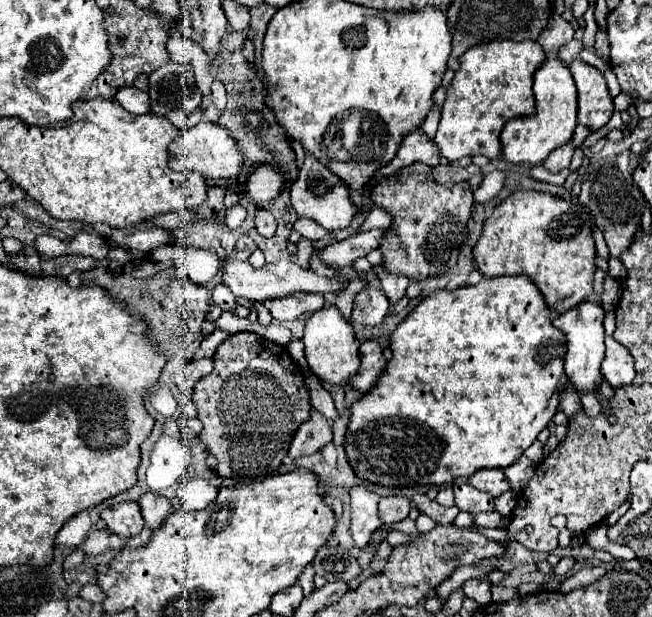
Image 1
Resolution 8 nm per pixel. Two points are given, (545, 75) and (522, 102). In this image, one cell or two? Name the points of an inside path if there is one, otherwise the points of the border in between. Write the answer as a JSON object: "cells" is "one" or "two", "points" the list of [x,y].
{"cells":"two","points":[[501,155],[500,135],[507,122],[519,116],[535,115],[536,100],[533,94],[533,76],[538,65],[544,62],[545,56]]}

